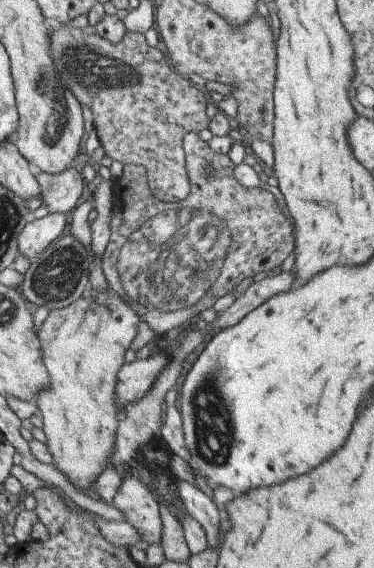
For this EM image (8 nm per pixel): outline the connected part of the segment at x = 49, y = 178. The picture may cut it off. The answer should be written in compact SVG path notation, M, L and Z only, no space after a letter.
M73 167L60 173L46 173L34 169L35 180L40 188L40 200L48 213L73 211L77 199L81 198L87 185L81 173Z

